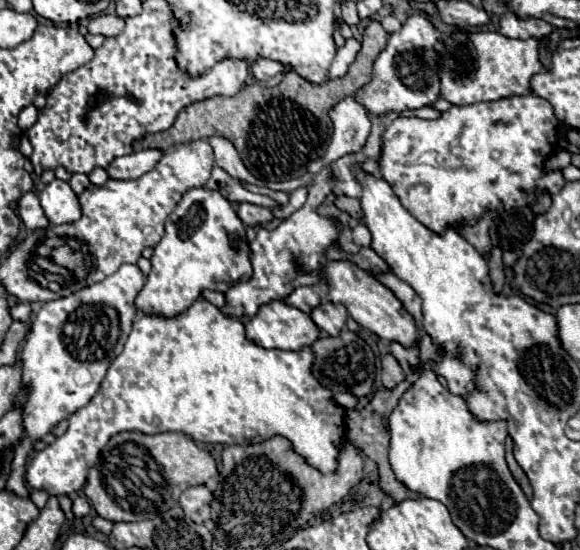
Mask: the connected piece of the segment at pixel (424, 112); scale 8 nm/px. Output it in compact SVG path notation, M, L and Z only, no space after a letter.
M423 107L417 110L405 110L405 112L401 112L398 116L415 116L421 119L436 119L438 118L442 112L435 110L432 107Z

